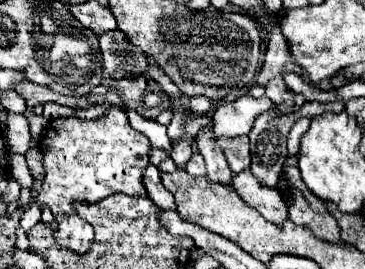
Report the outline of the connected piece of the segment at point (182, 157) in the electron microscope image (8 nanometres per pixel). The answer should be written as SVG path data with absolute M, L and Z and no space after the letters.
M181 139L179 143L173 145L173 151L171 151L171 159L177 163L177 167L185 167L185 163L191 159L193 155L193 145L185 139Z

